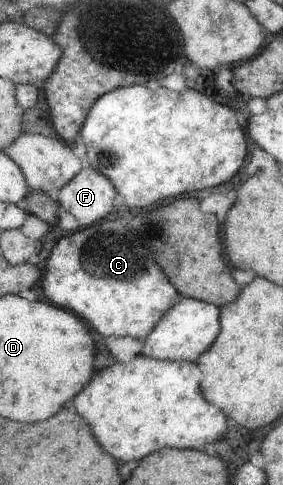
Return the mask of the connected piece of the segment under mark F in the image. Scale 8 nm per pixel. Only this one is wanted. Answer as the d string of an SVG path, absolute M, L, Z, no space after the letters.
M83 167L61 190L59 201L81 226L93 224L109 216L115 198L114 183L96 171Z

